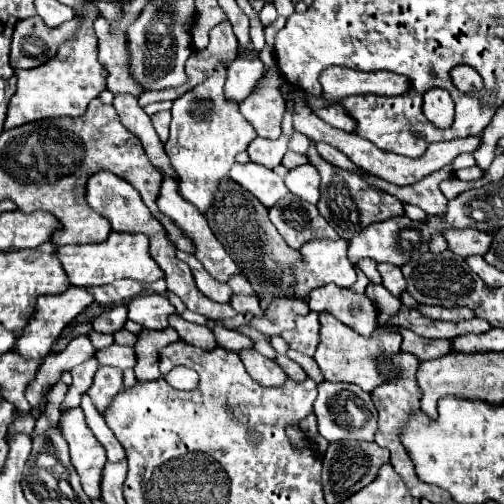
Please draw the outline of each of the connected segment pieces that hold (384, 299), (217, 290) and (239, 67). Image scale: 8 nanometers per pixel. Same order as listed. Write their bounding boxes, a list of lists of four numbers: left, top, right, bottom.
[[367,286,401,330],[177,252,231,304],[225,52,265,100]]

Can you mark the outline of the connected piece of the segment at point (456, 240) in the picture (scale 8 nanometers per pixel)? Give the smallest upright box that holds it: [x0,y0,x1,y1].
[443,228,493,256]

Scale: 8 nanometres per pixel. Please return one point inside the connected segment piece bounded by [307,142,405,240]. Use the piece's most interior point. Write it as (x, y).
(349, 204)

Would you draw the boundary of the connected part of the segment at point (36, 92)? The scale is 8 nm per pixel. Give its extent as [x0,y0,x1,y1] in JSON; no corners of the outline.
[5,4,107,130]

